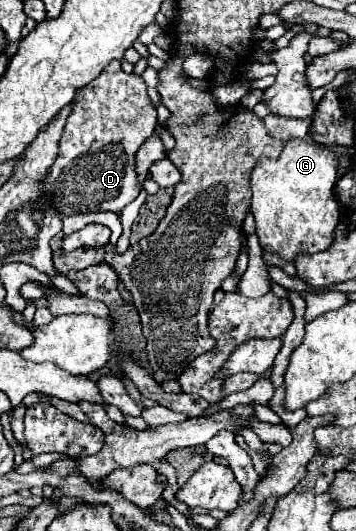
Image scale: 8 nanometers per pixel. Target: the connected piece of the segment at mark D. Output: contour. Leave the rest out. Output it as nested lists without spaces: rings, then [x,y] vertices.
[[[113,60],[113,64],[109,64],[101,72],[101,76],[97,76],[97,80],[81,88],[81,92],[77,92],[73,100],[71,114],[67,116],[55,164],[49,168],[49,174],[41,180],[41,188],[49,196],[61,218],[101,210],[121,212],[129,202],[133,202],[141,192],[135,172],[135,154],[139,146],[155,132],[155,128],[157,128],[157,110],[149,100],[145,80],[135,74],[125,74],[119,60]]]

